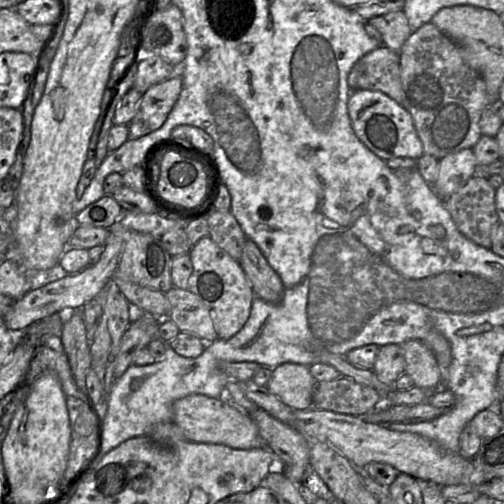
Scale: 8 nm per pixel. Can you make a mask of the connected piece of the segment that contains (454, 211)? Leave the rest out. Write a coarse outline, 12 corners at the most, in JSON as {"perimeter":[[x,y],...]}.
{"perimeter":[[473,175],[444,199],[458,230],[491,249],[496,189]]}

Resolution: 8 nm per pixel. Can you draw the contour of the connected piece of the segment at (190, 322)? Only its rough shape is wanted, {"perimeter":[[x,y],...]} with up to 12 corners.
{"perimeter":[[189,289],[165,296],[168,318],[205,343],[218,338],[208,308]]}

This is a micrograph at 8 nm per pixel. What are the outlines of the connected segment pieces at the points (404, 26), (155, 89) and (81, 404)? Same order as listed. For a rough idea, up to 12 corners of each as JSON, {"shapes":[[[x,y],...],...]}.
{"shapes":[[[403,11],[367,22],[398,53],[413,33]],[[181,75],[142,95],[128,139],[159,129],[177,102]],[[66,396],[71,443],[63,483],[91,456],[97,421],[90,402]]]}

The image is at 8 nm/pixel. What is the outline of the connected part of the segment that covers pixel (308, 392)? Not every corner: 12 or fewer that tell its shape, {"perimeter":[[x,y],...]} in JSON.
{"perimeter":[[284,363],[266,387],[289,407],[313,407],[309,366]]}

